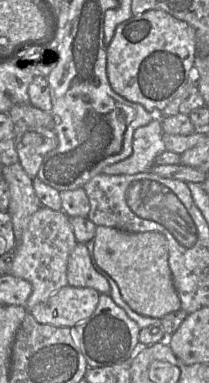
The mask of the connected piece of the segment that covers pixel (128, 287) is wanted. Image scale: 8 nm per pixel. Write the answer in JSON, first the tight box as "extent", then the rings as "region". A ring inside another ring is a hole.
{"extent":[94,226,181,319],"region":[[[97,226],[94,257],[97,265],[117,283],[124,301],[138,314],[161,319],[181,309],[168,262],[168,242],[162,233],[134,233],[114,227]]]}

